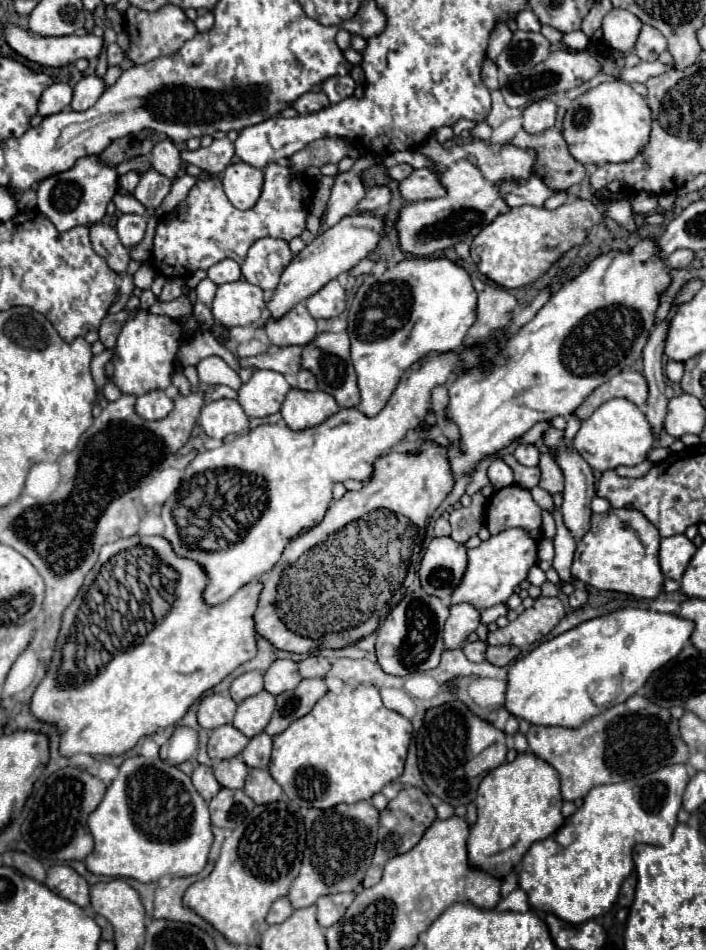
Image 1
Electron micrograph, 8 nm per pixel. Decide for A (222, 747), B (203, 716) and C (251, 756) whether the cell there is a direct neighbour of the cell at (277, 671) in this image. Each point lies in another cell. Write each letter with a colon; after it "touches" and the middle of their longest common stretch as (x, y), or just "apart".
A: apart
B: apart
C: apart

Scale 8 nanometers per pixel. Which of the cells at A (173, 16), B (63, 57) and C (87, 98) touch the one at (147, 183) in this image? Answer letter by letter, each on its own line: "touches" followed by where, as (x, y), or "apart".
A: apart
B: apart
C: apart

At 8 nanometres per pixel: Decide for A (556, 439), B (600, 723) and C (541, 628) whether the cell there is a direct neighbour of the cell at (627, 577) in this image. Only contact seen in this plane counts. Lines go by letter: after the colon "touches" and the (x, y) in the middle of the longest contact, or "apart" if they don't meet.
A: touches (588, 528)
B: apart
C: apart

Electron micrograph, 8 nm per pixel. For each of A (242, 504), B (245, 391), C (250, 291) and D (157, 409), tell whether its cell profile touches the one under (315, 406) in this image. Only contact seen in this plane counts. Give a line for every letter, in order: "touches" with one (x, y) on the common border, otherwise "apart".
A: touches (308, 427)
B: touches (284, 399)
C: apart
D: apart

